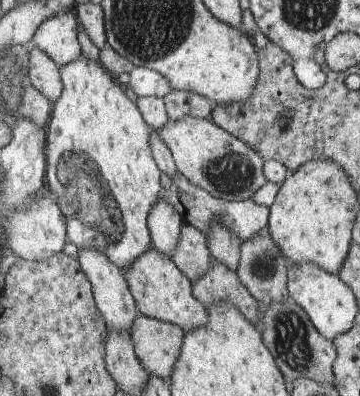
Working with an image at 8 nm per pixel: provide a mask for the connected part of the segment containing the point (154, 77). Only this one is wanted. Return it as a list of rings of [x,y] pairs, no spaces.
[[[137,66],[130,73],[126,86],[130,87],[138,96],[158,96],[164,98],[172,91],[172,84],[159,71],[146,66]]]

